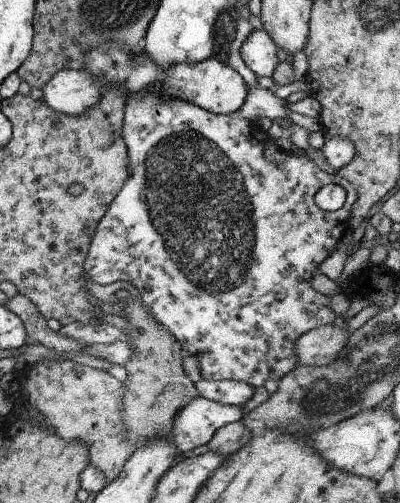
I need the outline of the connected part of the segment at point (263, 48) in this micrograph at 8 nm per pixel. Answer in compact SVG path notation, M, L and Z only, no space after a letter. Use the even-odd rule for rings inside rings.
M251 29L244 42L239 48L240 57L243 63L254 73L256 77L270 77L273 69L278 64L277 53L278 47L273 43L273 40L265 33L265 30Z

